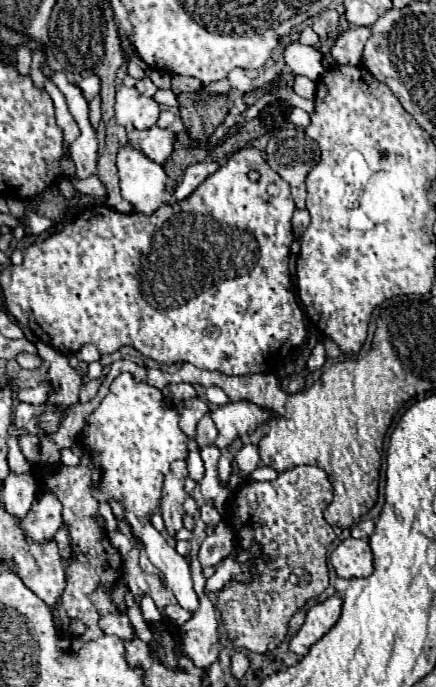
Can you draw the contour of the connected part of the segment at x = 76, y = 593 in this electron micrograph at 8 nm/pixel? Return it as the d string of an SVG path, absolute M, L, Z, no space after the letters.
M36 464L36 480L38 480L38 492L50 492L58 496L62 502L62 518L64 524L70 532L70 546L72 546L72 556L62 558L64 572L66 572L66 590L62 594L62 608L66 610L66 616L70 620L82 620L86 624L84 634L80 634L82 642L90 642L100 638L104 632L98 626L100 614L96 606L90 600L90 594L98 590L100 586L112 588L116 582L122 578L122 558L120 552L110 544L106 530L104 530L104 520L98 512L98 504L94 496L90 494L90 482L92 482L92 472L88 466L64 466L64 464L52 464L52 466L42 466Z

